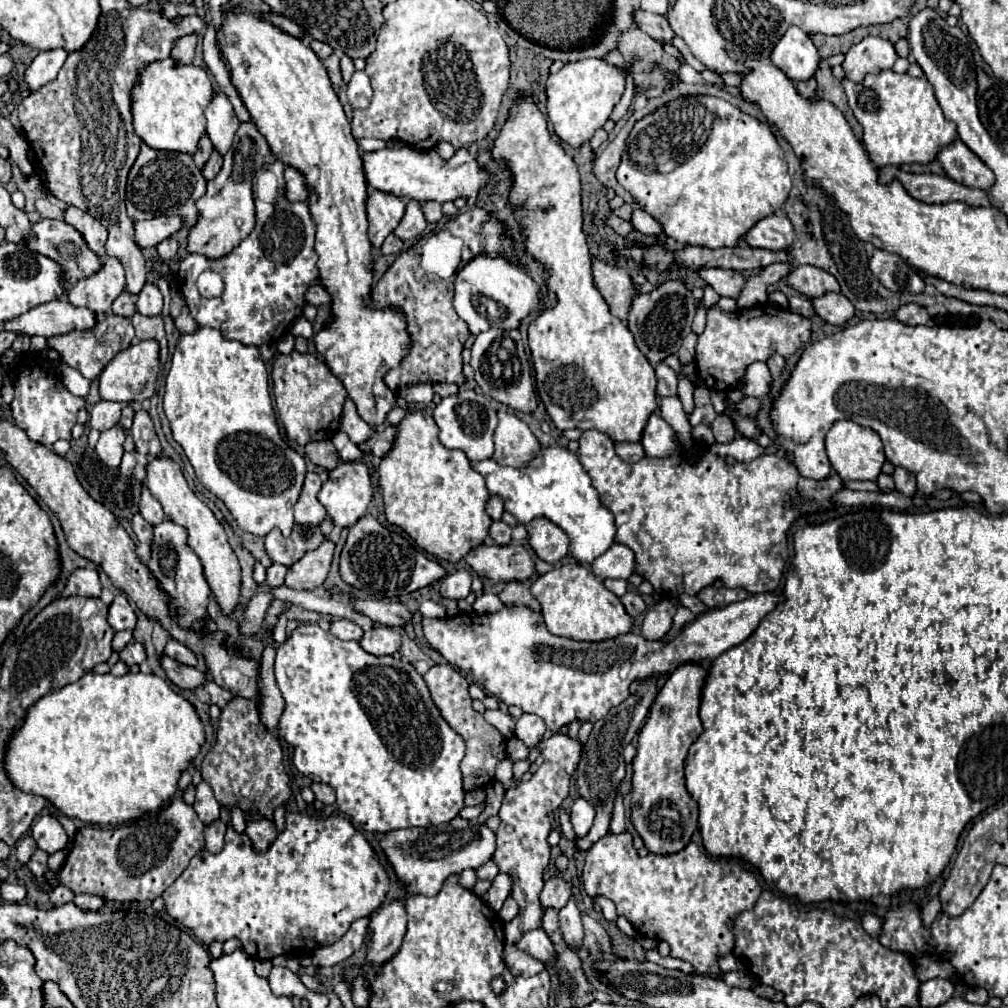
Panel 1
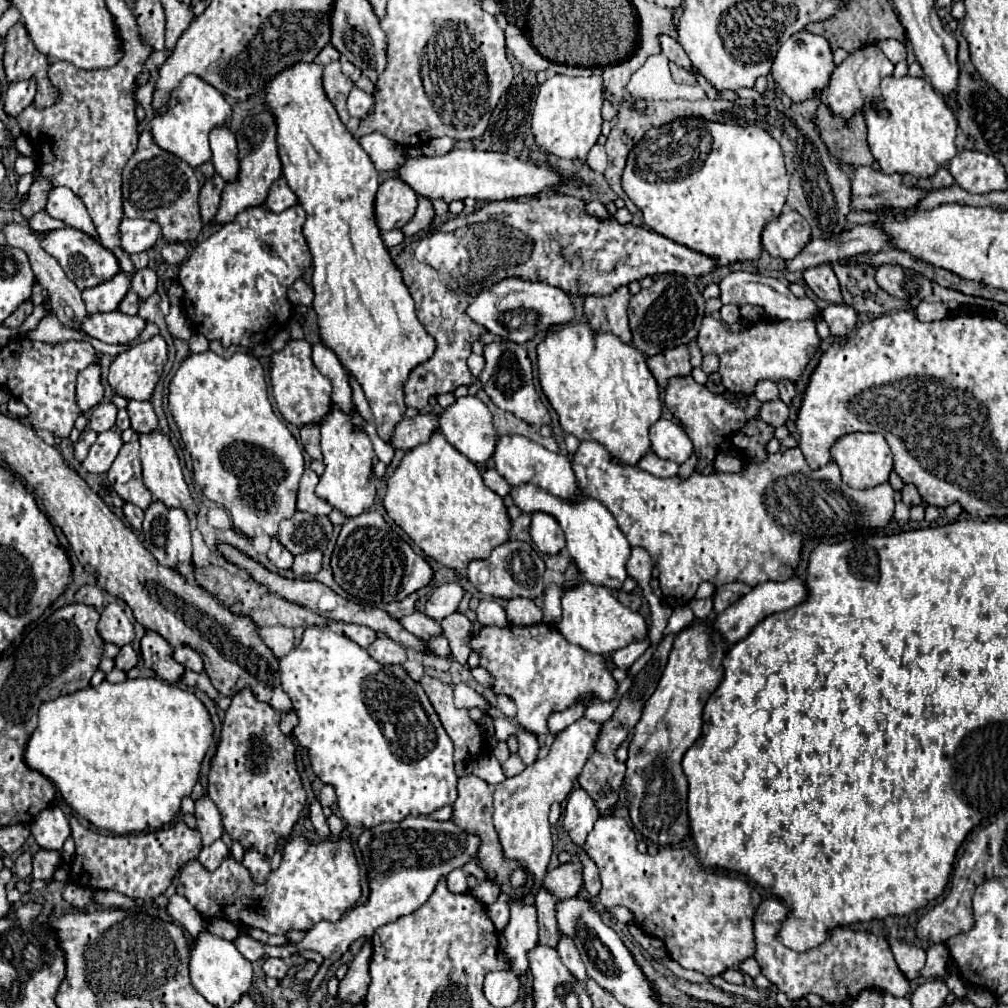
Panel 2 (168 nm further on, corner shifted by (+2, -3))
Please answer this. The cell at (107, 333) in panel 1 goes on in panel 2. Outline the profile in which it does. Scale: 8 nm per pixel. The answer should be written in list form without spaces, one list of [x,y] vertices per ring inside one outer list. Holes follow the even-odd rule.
[[[97,359],[77,375],[77,405],[83,413],[87,413],[91,407],[99,405],[101,399],[103,399],[101,363]]]

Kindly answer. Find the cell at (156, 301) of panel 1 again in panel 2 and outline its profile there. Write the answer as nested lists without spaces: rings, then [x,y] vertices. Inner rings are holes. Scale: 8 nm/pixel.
[[[147,267],[147,269],[141,269],[133,275],[131,289],[137,293],[139,301],[147,301],[147,297],[151,297],[155,293],[155,283],[157,283],[155,271]]]

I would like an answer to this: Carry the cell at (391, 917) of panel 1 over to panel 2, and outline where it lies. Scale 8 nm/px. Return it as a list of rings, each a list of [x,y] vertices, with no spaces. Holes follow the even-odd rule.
[[[371,939],[363,943],[363,947],[359,949],[359,953],[355,955],[355,959],[349,965],[349,971],[345,975],[345,979],[339,983],[339,993],[337,993],[337,1001],[355,1001],[355,1003],[363,1003],[365,995],[367,995],[367,987],[369,987],[369,963],[373,959],[373,943]]]

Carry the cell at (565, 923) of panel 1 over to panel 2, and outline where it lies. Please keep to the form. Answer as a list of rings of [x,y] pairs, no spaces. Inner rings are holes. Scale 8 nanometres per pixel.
[[[561,935],[559,945],[557,945],[557,951],[559,951],[559,957],[561,957],[563,965],[575,975],[575,979],[585,981],[587,975],[585,975],[585,967],[583,967],[581,955],[579,955],[579,951],[575,947],[575,941],[569,935]]]

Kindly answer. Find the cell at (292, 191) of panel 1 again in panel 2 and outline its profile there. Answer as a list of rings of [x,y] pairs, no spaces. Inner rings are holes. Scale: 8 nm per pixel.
[[[283,177],[275,179],[273,185],[271,185],[271,189],[269,189],[265,207],[271,209],[273,213],[279,213],[279,211],[285,211],[285,209],[293,207],[295,203],[297,203],[297,195],[287,187],[285,179]]]

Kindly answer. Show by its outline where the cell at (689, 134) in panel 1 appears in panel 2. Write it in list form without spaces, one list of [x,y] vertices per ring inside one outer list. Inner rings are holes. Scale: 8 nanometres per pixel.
[[[679,117],[663,127],[651,127],[643,139],[629,151],[629,157],[627,157],[627,165],[625,165],[625,171],[623,171],[623,177],[621,177],[621,185],[623,185],[623,191],[627,193],[627,197],[641,209],[643,213],[643,221],[649,229],[653,229],[655,233],[675,241],[675,243],[681,243],[693,251],[699,251],[699,253],[705,253],[709,257],[717,257],[719,259],[719,267],[723,265],[729,265],[729,263],[735,263],[735,261],[745,261],[745,259],[759,259],[761,255],[761,231],[763,231],[763,225],[767,223],[767,219],[775,217],[781,213],[783,205],[785,205],[785,199],[787,199],[787,191],[789,191],[789,177],[785,173],[785,165],[783,165],[783,151],[781,151],[781,145],[761,127],[757,125],[731,125],[731,123],[717,123],[717,121],[707,121],[703,117]],[[645,169],[687,169],[689,173],[685,177],[677,177],[673,181],[645,181]]]

